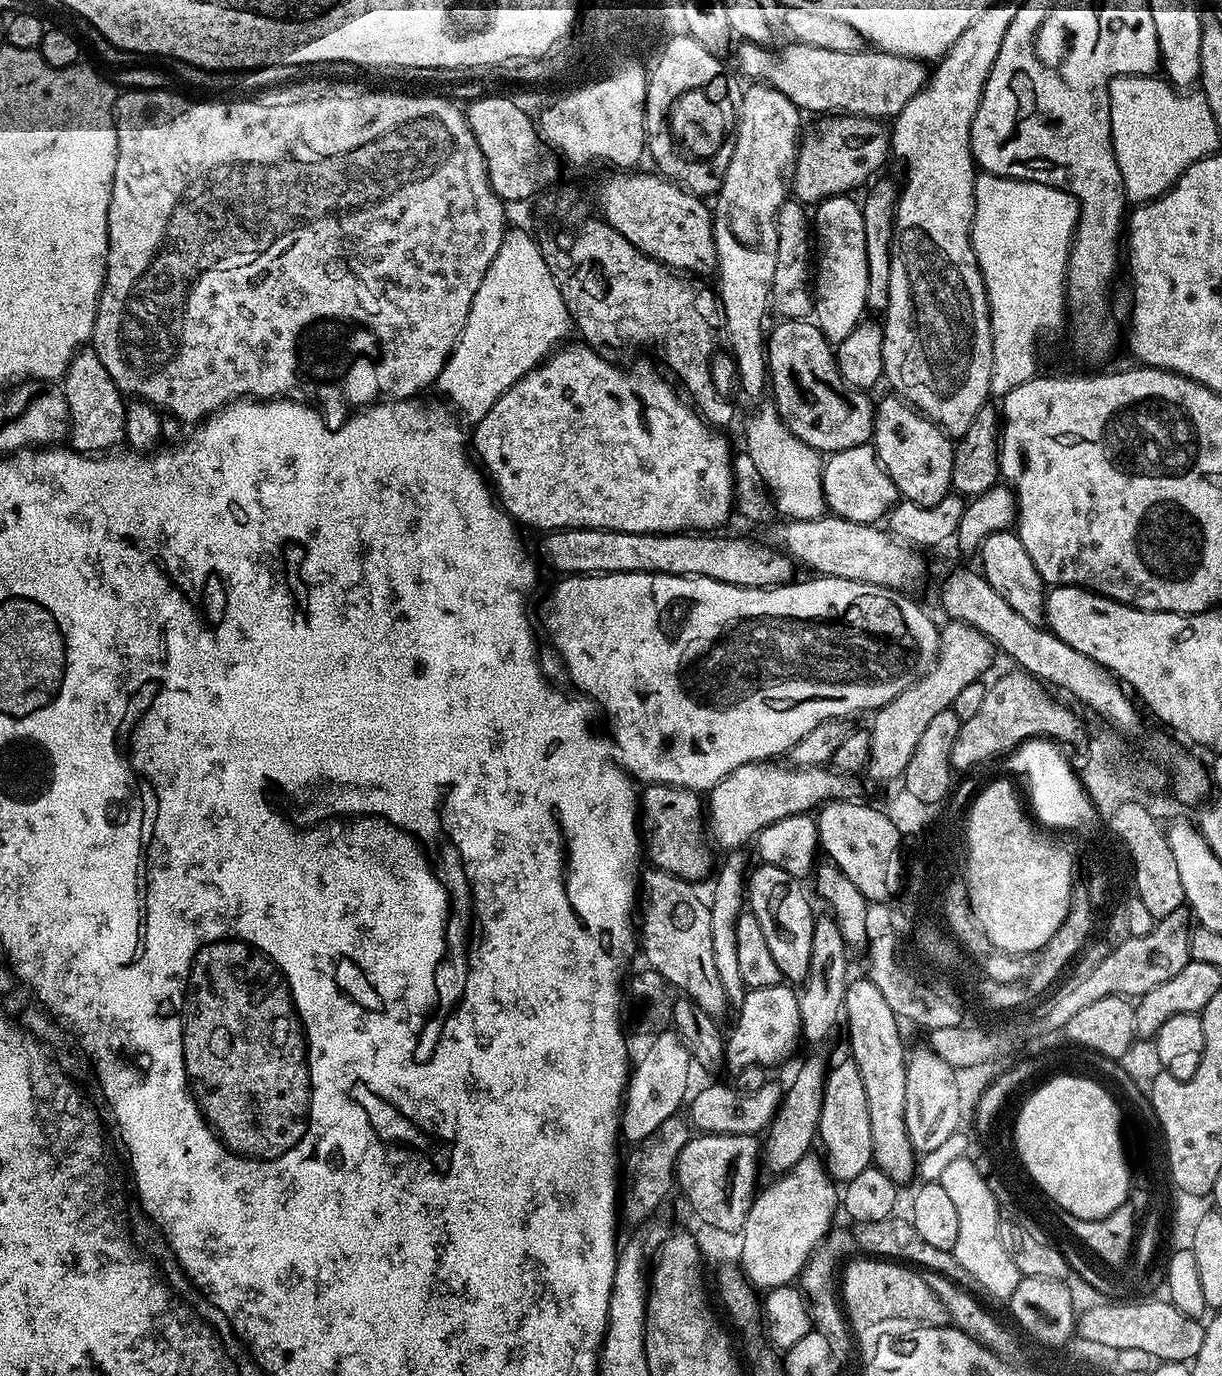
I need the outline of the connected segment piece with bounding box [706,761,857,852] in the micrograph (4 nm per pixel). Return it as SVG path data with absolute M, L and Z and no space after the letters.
M771 761L747 763L746 766L740 766L731 771L726 778L720 779L709 792L708 799L710 800L707 799L706 808L711 822L710 836L713 843L715 845L717 843L726 850L725 852L733 852L745 847L744 844L747 841L749 843L756 835L759 835L761 829L776 821L781 821L782 818L803 815L830 800L849 799L856 794L854 792L857 779L845 776L835 769L823 765L794 769L790 766L783 766L784 768L782 768L775 764L777 763Z

